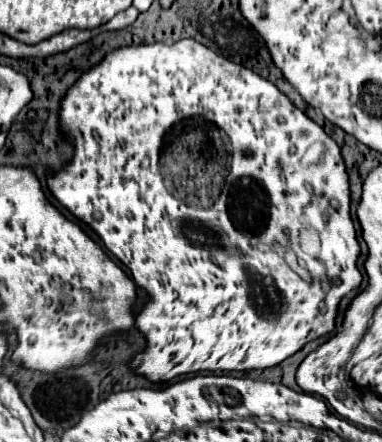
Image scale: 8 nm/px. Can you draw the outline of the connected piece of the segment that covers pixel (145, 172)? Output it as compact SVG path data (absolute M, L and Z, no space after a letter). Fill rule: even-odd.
M193 38L179 40L171 46L161 42L127 46L113 50L111 54L105 56L101 64L97 64L93 70L81 76L81 80L63 98L59 118L61 128L75 136L77 146L71 162L67 162L63 170L59 170L57 174L51 172L47 174L51 194L73 216L87 222L101 236L107 250L115 254L131 270L131 276L137 282L137 286L147 290L151 296L151 300L137 316L137 328L147 338L145 352L135 356L135 360L139 362L137 374L143 374L153 382L165 382L179 374L189 374L197 370L217 372L217 370L267 368L283 362L285 358L301 350L309 340L335 330L339 300L349 292L355 292L363 280L357 268L361 248L349 214L349 182L345 164L335 140L329 138L323 132L323 128L317 126L313 120L309 120L297 106L293 106L291 100L283 92L279 92L269 80L257 76L253 70L247 70L215 54L211 48L199 44ZM317 146L323 146L323 150L319 154L313 154L313 148ZM245 148L251 150L251 156L243 154ZM287 250L293 250L297 262L309 272L311 280L303 280L299 274L293 272L293 268L285 262Z

